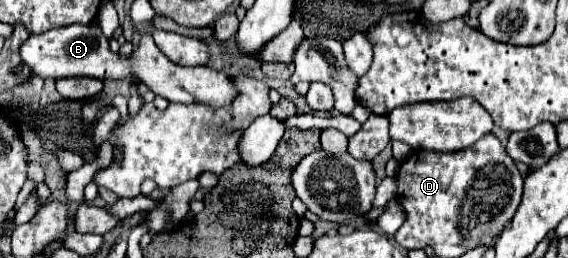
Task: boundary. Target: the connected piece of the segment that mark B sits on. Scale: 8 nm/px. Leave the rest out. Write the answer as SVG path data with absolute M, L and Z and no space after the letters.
M98 23L94 25L68 25L50 29L42 35L30 37L28 43L20 47L22 61L32 67L36 75L62 79L62 77L94 77L94 79L124 79L124 77L136 77L140 79L150 91L156 95L166 97L172 103L206 103L212 107L228 105L236 91L232 87L232 81L226 73L214 71L206 65L202 67L178 67L176 63L170 63L170 59L164 57L162 51L158 51L154 39L150 33L140 35L138 47L130 55L112 53L108 39L104 37Z

